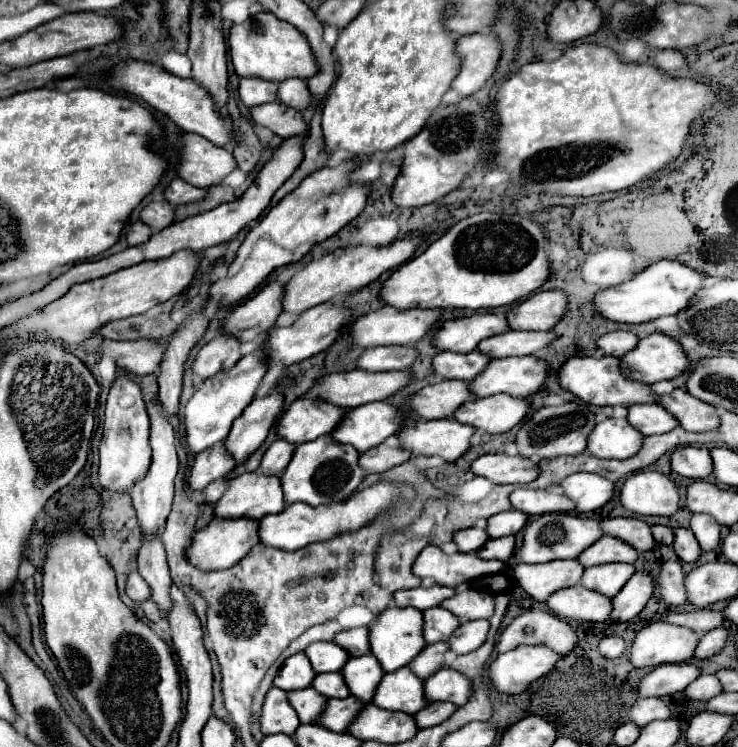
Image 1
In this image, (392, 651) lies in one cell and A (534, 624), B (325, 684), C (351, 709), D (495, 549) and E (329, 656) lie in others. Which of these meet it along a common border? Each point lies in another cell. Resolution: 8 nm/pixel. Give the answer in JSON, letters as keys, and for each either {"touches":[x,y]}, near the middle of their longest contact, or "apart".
{"A":"apart","B":"apart","C":"apart","D":"apart","E":"apart"}

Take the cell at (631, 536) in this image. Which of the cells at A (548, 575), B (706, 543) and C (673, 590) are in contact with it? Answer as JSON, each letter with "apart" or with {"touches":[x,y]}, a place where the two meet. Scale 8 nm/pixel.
{"A":"apart","B":"apart","C":"apart"}

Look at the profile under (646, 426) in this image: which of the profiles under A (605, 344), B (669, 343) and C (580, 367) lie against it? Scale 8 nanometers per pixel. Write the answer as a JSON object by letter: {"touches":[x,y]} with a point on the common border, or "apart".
{"A":"apart","B":"apart","C":{"touches":[642,403]}}

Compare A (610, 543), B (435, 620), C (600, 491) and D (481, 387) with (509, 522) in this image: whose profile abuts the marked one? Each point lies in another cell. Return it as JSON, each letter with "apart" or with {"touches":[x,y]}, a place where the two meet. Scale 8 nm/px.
{"A":"apart","B":"apart","C":"apart","D":"apart"}

